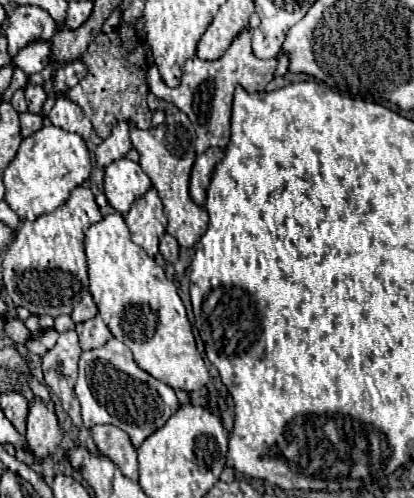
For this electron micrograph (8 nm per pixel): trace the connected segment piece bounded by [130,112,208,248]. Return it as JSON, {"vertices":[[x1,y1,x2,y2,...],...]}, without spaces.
{"vertices":[[172,112,166,116,166,120,158,128,138,130,130,126,130,138,134,148,140,152,140,166,150,176,154,188,158,190,162,204,164,204,164,216,168,220,166,232,178,240,182,248,192,248,198,238,206,232,208,226,208,214,202,206,194,204,190,198,190,170,196,158,194,152,194,126,190,124,188,116,182,112]]}

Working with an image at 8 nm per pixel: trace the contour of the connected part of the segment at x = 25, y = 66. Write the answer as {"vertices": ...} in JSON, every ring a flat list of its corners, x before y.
{"vertices":[[34,40,28,46,24,46,14,58,12,62,22,68,28,76,42,72,42,68,50,62,52,56,52,42,50,40]]}

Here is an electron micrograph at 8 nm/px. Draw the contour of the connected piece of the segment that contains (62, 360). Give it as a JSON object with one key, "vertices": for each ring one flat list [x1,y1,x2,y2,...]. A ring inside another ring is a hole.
{"vertices":[[74,330,62,332,58,336,58,342,52,350,46,352,42,358,42,370,44,370,44,384,52,388,54,394,58,394,62,408,72,418,74,426,82,428,80,418,80,402,74,394,74,384,78,378,78,358,80,358,80,344,78,334]]}

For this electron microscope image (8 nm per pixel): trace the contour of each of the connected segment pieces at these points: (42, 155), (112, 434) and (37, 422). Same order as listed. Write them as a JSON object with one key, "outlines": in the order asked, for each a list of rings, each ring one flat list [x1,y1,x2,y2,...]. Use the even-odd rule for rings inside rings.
{"outlines":[[[42,126,38,132,30,134,20,142,20,148,4,172,8,206,18,214,20,220,36,220,42,214,52,212,62,206,70,192,80,186,92,172,90,154,84,138,66,132,58,126]],[[98,424,92,428,92,438,98,446,98,452,112,458,120,466,124,476,138,480,136,448,124,430,118,430,118,426,110,424]],[[34,400,30,404,28,430,26,430,26,440,32,454,36,458,52,456,58,450,62,436,64,436,64,430,54,410,50,410,42,400]]]}

